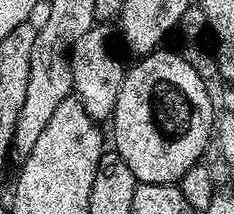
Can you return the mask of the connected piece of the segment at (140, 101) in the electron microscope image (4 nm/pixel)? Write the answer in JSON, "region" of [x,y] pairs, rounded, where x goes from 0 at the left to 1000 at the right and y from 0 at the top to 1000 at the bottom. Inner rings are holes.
{"region":[[[671,229],[645,238],[624,262],[585,271],[581,299],[551,308],[530,336],[530,374],[521,379],[521,435],[504,435],[504,472],[496,505],[470,561],[479,589],[479,631],[470,612],[470,650],[487,664],[487,696],[521,734],[521,752],[538,752],[538,771],[556,771],[556,808],[573,808],[573,827],[607,855],[744,855],[765,860],[769,836],[795,808],[795,790],[812,790],[838,762],[859,757],[872,734],[872,706],[897,673],[897,654],[915,631],[915,444],[889,430],[893,393],[842,341],[816,304],[786,280],[765,234],[701,238],[705,229]]]}

